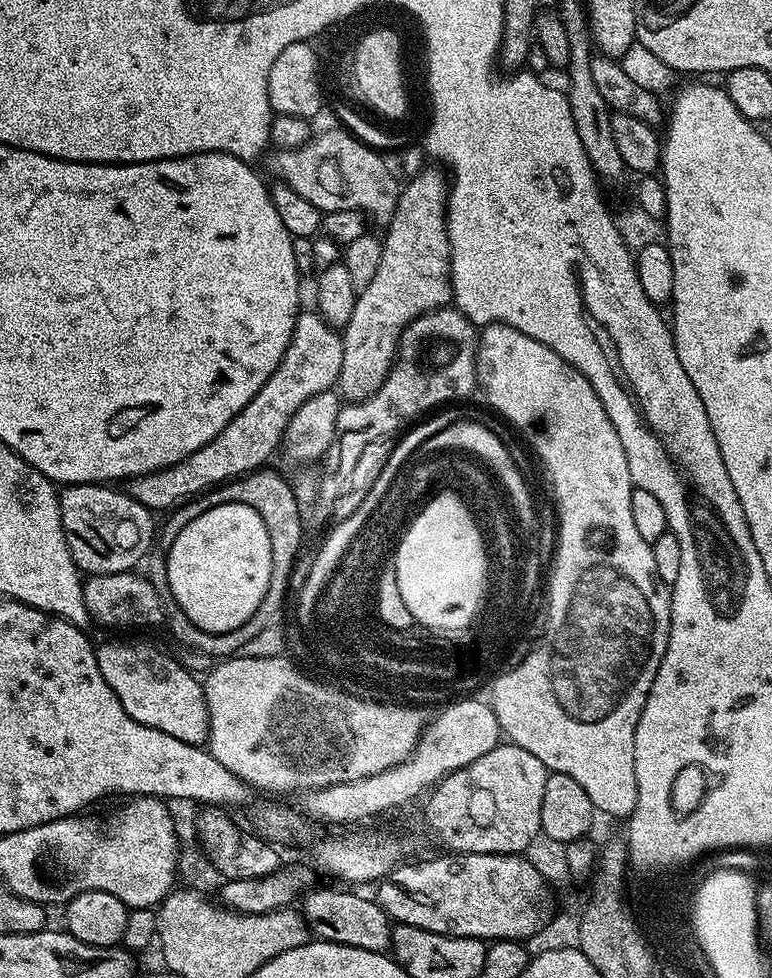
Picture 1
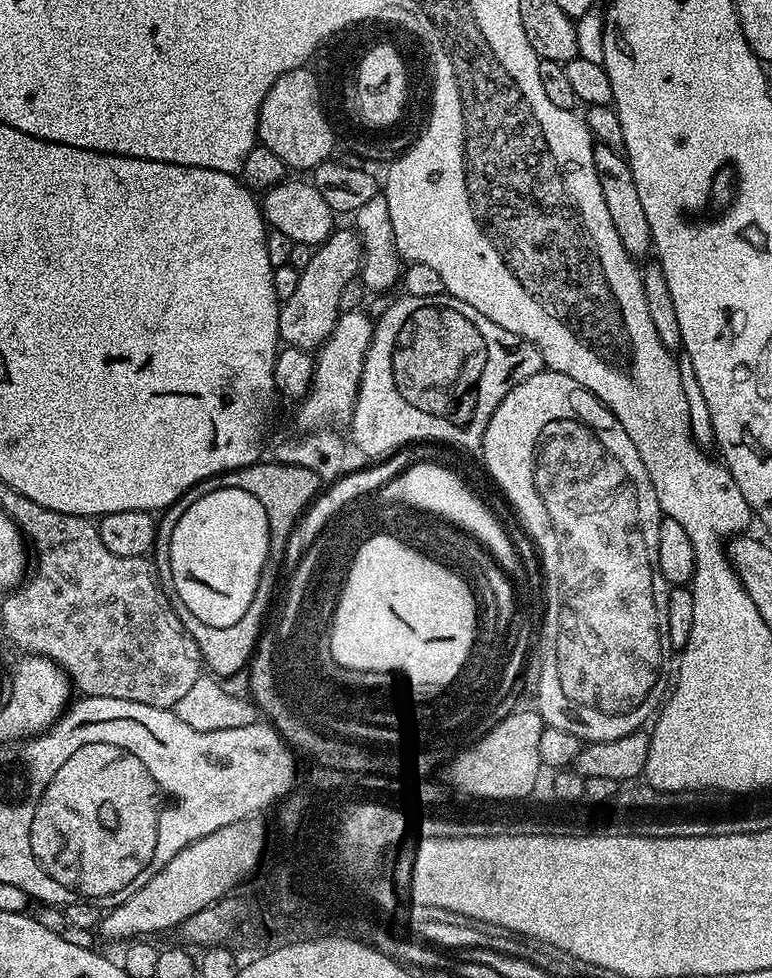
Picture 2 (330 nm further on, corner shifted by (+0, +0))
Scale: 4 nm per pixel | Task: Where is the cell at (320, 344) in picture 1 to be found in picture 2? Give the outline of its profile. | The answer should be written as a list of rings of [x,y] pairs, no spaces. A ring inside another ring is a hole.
[[[335,229],[327,241],[313,251],[306,270],[299,273],[298,286],[295,287],[294,294],[282,301],[278,330],[281,341],[287,347],[301,348],[303,352],[319,349],[334,330],[336,321],[340,319],[342,286],[357,279],[361,268],[360,239],[355,231],[348,230]]]

